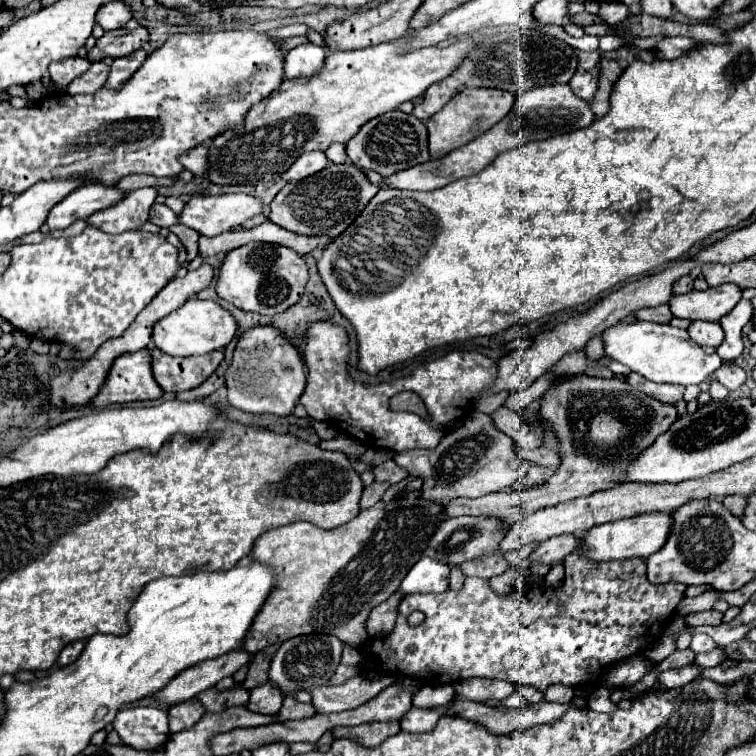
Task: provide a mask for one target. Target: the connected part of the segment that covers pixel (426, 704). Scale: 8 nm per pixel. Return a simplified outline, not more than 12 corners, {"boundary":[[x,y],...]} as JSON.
{"boundary":[[452,684],[424,686],[414,696],[416,708],[436,708],[456,698]]}

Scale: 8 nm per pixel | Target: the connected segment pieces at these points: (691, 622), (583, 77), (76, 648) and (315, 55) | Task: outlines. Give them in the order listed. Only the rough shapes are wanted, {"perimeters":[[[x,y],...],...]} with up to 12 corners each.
{"perimeters":[[[722,612],[688,614],[688,626],[716,626],[722,624]],[[592,72],[574,74],[570,86],[576,96],[590,102],[598,78]],[[82,640],[68,644],[60,652],[58,664],[74,662],[84,650]],[[316,44],[286,54],[286,78],[320,74],[326,58]]]}

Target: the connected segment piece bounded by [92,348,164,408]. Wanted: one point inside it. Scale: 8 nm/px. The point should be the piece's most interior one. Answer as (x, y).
(131, 378)

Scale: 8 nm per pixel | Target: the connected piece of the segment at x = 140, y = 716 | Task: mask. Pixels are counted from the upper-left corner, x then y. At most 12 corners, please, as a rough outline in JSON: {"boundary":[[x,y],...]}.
{"boundary":[[120,708],[112,720],[122,742],[152,750],[170,736],[166,710]]}

